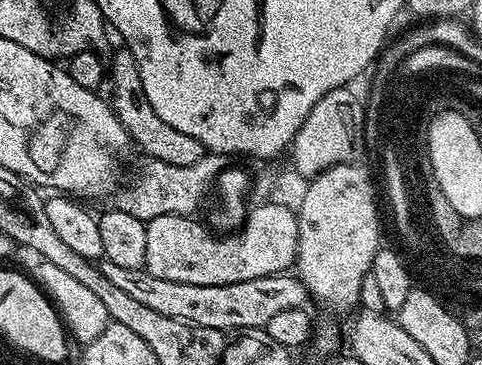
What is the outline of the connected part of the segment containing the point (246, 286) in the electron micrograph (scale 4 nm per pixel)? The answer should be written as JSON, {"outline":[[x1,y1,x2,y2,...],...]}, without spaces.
{"outline":[[104,262,101,268,105,277,109,277,109,281,113,281,113,285,119,286,123,292,129,293,133,301,141,301,141,305,161,313,161,317,181,319,194,327,266,328,269,317,284,309,303,307,309,299,306,285,291,273,266,275,253,281,237,281,233,285,189,285,181,281,165,281,165,277,153,277,143,271,125,269,122,265,109,262]]}

